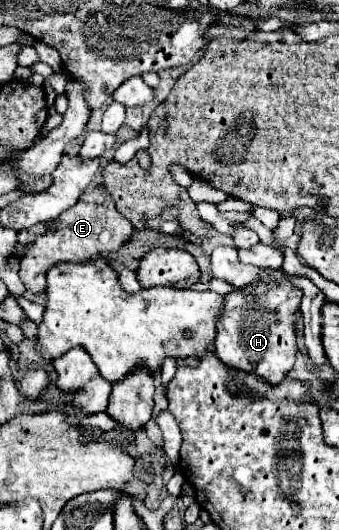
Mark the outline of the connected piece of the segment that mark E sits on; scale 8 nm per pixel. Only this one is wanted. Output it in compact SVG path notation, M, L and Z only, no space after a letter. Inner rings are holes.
M96 184L92 194L82 194L80 200L66 212L62 212L54 224L40 222L32 226L32 230L18 232L18 240L26 240L26 248L20 260L20 280L32 292L44 292L46 286L46 268L56 262L84 262L92 260L100 252L118 250L122 242L132 236L134 228L130 220L126 220L114 206L114 200L106 186Z

